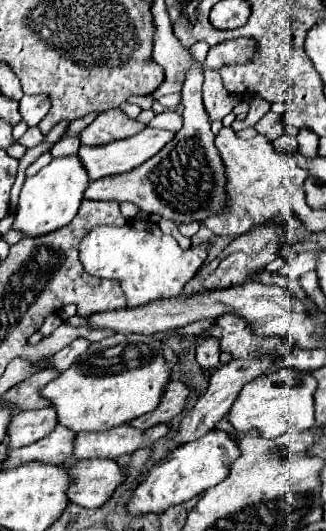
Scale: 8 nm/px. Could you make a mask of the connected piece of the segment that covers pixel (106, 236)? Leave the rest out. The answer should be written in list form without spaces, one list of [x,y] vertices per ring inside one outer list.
[[[131,219],[121,227],[93,227],[79,243],[79,261],[89,275],[119,281],[129,307],[143,307],[151,301],[177,297],[207,259],[209,245],[211,241],[205,241],[183,251],[171,235],[165,235],[159,229],[157,223],[149,219]]]

